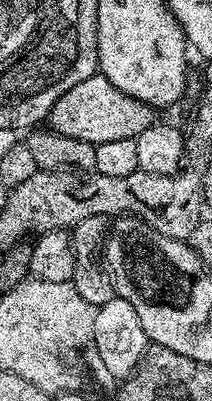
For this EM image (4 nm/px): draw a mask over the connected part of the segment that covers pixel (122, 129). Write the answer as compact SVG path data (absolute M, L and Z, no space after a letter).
M97 75L78 83L78 87L70 87L66 95L59 97L47 115L46 125L58 135L99 143L110 139L133 139L135 134L146 131L148 125L157 124L157 121L157 110L134 101L130 95L117 93L104 76Z

